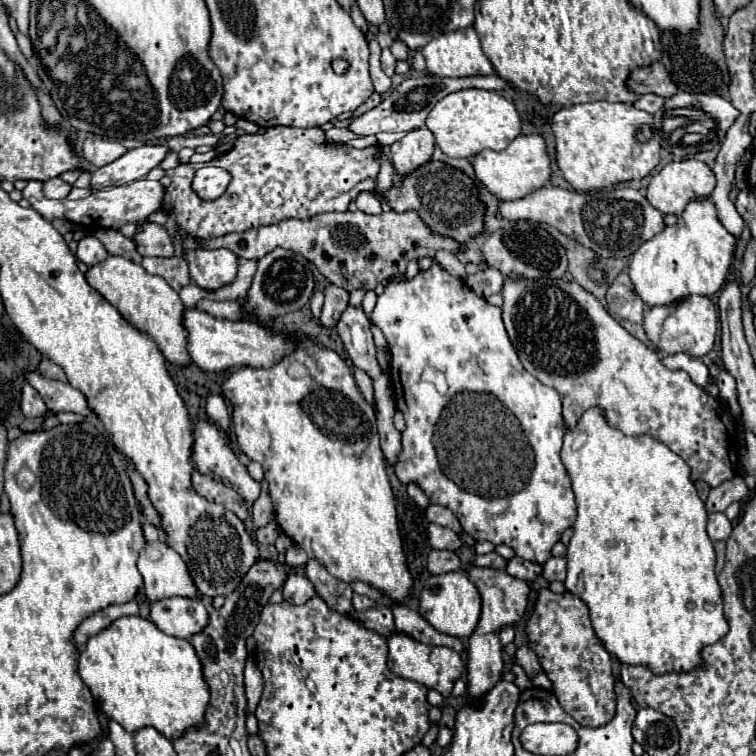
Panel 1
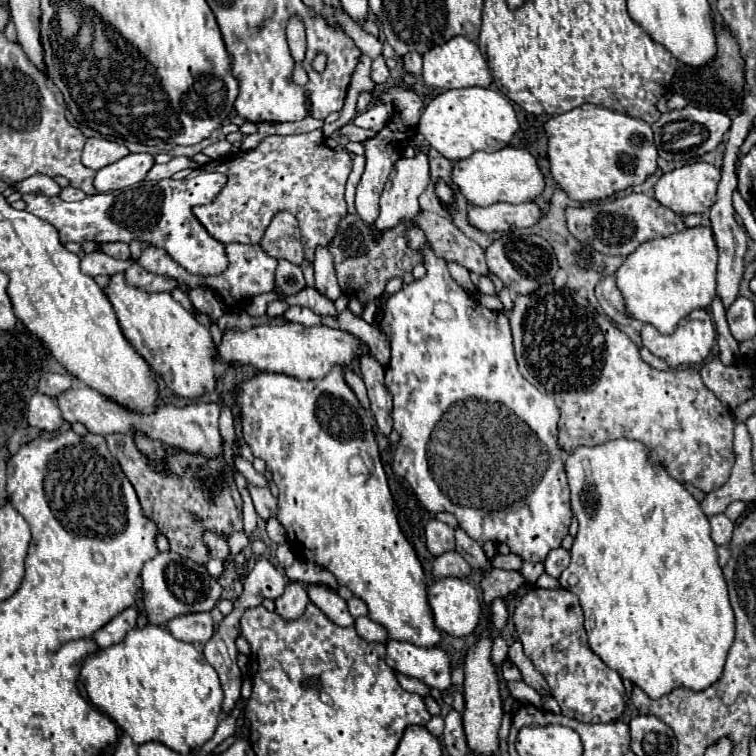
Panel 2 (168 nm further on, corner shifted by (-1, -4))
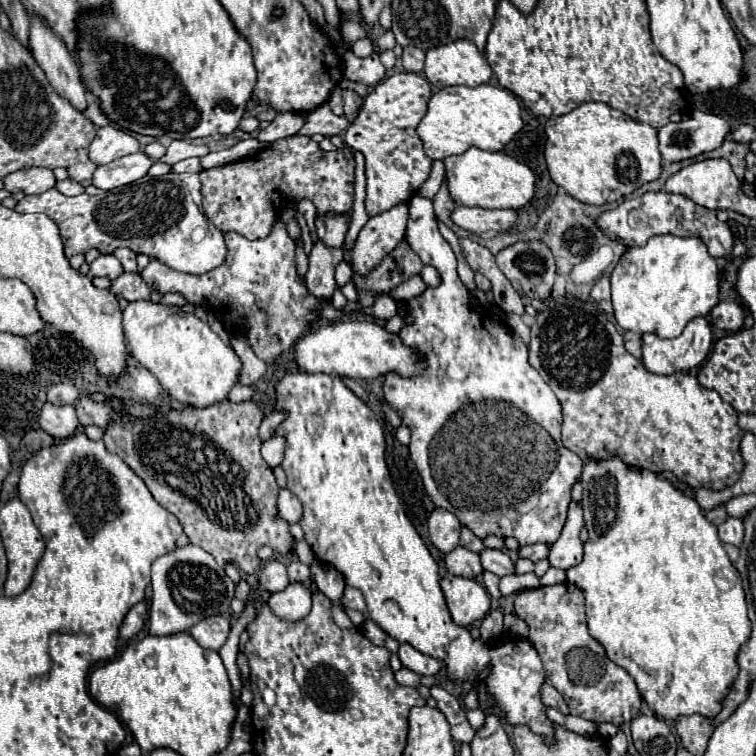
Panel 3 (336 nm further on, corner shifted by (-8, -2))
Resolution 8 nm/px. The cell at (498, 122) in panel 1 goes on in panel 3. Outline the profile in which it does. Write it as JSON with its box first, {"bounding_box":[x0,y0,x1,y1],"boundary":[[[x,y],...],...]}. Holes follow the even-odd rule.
{"bounding_box":[416,83,522,161],"boundary":[[[488,83],[478,87],[444,87],[436,91],[428,101],[426,115],[416,127],[426,155],[430,159],[444,161],[450,155],[462,155],[468,147],[502,151],[506,143],[522,129],[520,105],[512,95],[514,93]]]}

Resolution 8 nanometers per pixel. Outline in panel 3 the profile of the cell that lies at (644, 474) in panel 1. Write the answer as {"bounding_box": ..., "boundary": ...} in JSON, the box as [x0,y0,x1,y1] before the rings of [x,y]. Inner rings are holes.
{"bounding_box":[566,457,750,721],"boundary":[[[618,457],[586,463],[584,471],[582,471],[582,487],[584,487],[584,493],[582,493],[584,521],[586,521],[586,529],[590,533],[590,539],[584,543],[582,563],[576,567],[570,567],[566,571],[566,575],[568,575],[568,581],[574,583],[586,597],[586,615],[588,615],[590,635],[606,649],[606,655],[610,661],[614,661],[616,665],[620,665],[622,669],[626,669],[632,675],[642,699],[658,717],[662,717],[666,721],[676,721],[682,715],[698,713],[702,717],[714,719],[722,711],[722,701],[730,693],[730,687],[740,673],[740,667],[736,661],[738,651],[750,637],[750,619],[746,613],[746,595],[742,589],[742,579],[740,579],[738,569],[728,559],[728,555],[722,547],[722,541],[718,539],[716,527],[708,519],[704,519],[702,509],[696,503],[696,499],[686,497],[672,483],[668,483],[666,479],[660,479],[652,471],[646,471],[646,469],[636,471],[634,467],[624,465]]]}

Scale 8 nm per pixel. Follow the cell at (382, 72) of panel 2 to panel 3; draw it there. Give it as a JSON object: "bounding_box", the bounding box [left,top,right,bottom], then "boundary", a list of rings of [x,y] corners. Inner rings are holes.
{"bounding_box":[342,51,386,85],"boundary":[[[346,51],[344,57],[342,57],[342,61],[344,61],[346,77],[350,81],[358,81],[358,83],[364,83],[364,85],[376,85],[386,75],[386,69],[380,63],[378,53],[372,53],[366,59],[360,59],[352,51]]]}

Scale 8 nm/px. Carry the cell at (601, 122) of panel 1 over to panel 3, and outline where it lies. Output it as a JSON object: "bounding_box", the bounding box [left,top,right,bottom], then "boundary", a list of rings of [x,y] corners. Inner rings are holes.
{"bounding_box":[544,103,662,205],"boundary":[[[584,103],[566,115],[548,119],[544,157],[552,181],[590,205],[620,201],[644,183],[658,179],[662,171],[656,129],[628,119],[604,103]]]}

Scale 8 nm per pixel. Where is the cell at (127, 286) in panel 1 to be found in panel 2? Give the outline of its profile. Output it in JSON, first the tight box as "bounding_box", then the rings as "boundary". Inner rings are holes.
{"bounding_box":[105,273,215,397],"boundary":[[[115,273],[109,277],[105,295],[111,301],[129,343],[179,397],[199,397],[207,391],[213,391],[215,361],[211,333],[207,327],[197,323],[195,317],[185,311],[169,293],[147,293],[127,285],[123,273]]]}

